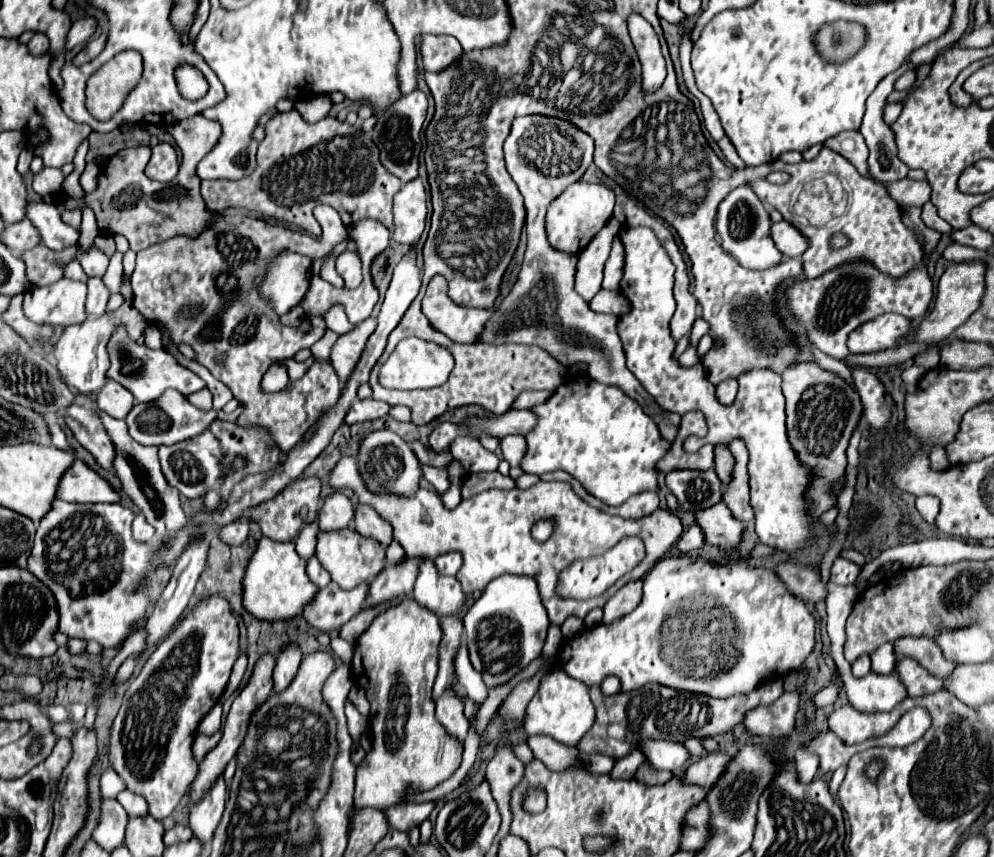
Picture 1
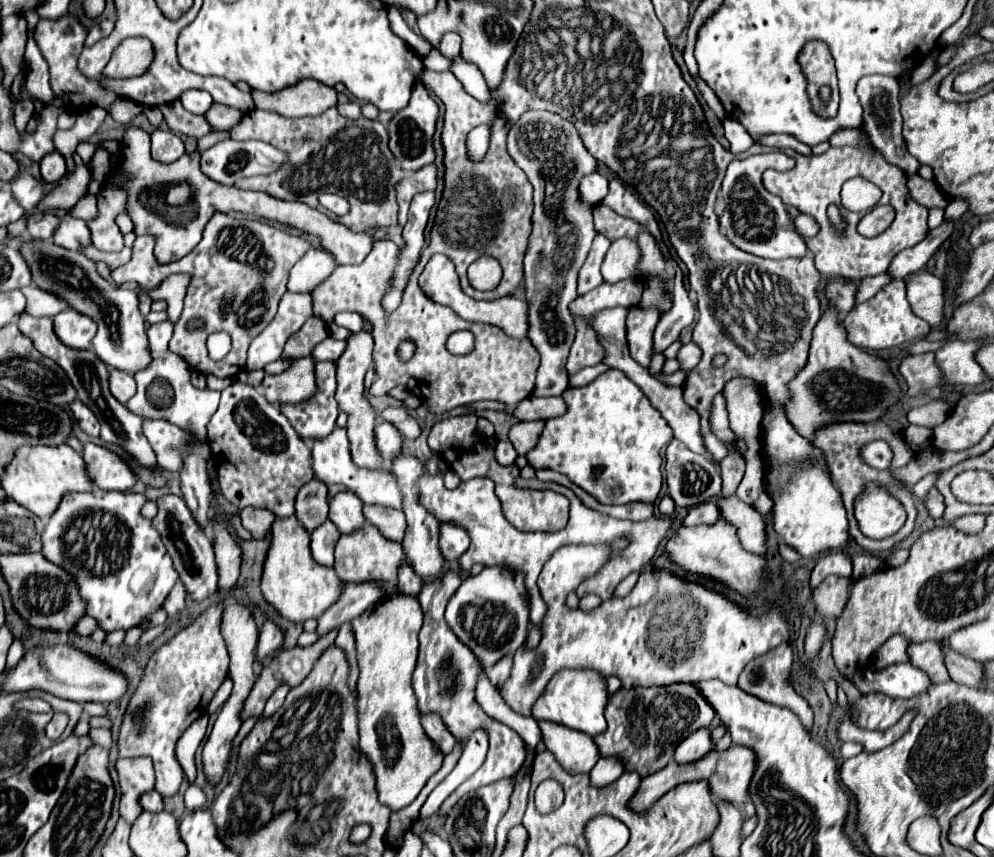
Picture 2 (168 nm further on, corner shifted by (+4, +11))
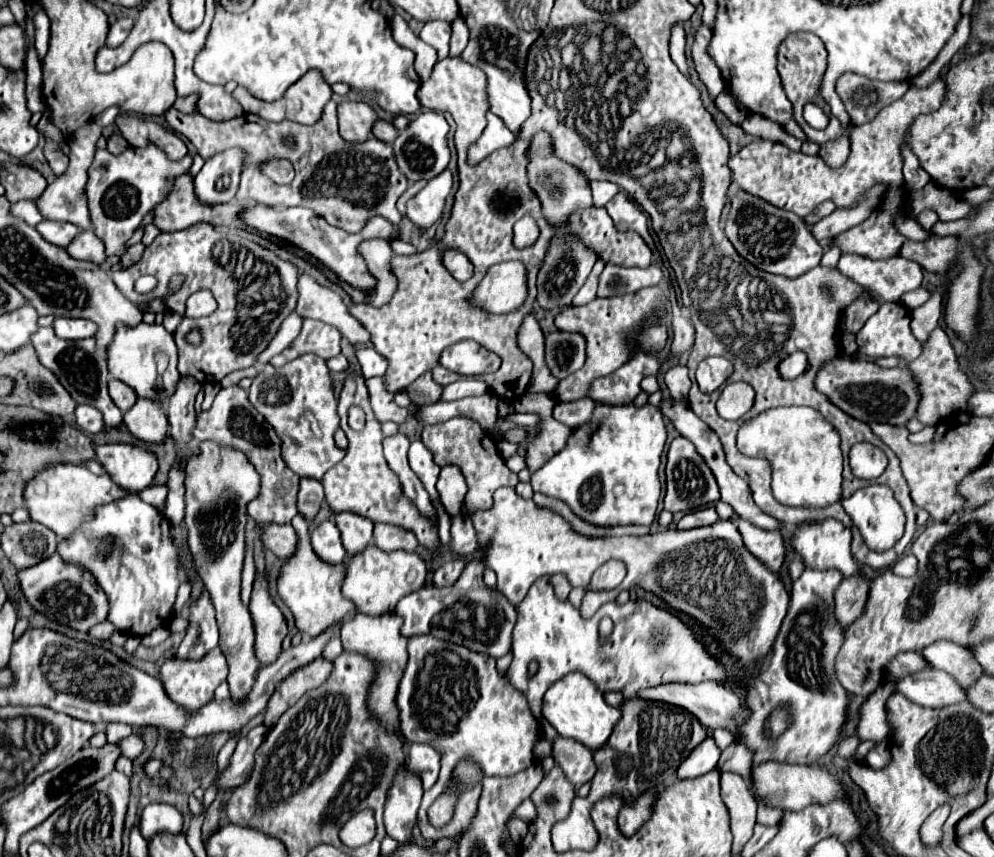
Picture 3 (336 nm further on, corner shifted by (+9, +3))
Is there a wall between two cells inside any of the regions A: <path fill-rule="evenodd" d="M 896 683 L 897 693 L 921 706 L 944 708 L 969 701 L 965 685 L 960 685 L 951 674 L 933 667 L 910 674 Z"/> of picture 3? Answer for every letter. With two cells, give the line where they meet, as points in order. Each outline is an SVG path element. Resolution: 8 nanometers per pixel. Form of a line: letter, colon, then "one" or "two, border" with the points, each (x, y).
A: one

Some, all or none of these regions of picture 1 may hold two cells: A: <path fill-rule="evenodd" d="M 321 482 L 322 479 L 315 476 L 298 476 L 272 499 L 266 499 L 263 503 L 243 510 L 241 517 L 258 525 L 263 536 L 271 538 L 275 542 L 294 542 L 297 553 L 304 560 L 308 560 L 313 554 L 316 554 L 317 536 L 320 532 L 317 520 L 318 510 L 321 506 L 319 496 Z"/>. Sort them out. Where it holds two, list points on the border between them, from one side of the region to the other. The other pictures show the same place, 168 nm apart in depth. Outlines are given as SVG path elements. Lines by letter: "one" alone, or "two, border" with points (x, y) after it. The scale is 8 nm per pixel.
A: two, border (316, 521), (307, 523), (298, 532), (294, 541)

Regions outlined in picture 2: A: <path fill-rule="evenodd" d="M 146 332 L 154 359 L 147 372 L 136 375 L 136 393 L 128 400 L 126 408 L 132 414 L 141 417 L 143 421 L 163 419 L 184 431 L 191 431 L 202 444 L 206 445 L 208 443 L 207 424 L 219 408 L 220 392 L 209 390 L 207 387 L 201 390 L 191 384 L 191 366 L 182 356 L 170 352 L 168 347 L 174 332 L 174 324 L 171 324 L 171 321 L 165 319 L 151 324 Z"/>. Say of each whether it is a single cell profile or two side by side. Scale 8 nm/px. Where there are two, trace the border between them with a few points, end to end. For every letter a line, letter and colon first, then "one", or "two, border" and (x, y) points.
A: one

